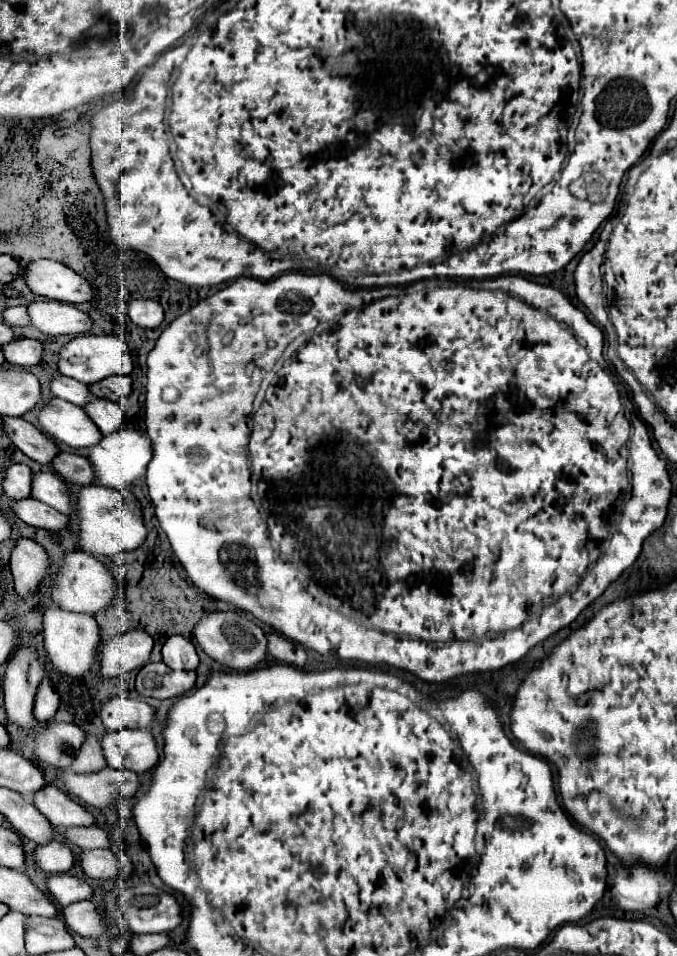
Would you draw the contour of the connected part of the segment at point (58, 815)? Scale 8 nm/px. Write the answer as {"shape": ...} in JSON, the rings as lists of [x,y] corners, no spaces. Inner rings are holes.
{"shape":[[[43,786],[37,790],[33,794],[33,804],[55,828],[93,824],[93,816],[55,786]]]}

